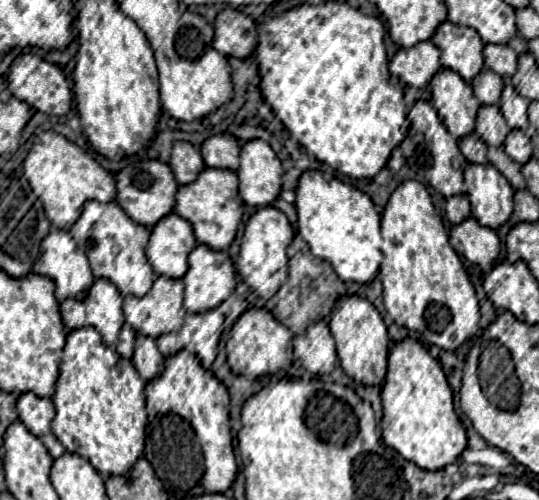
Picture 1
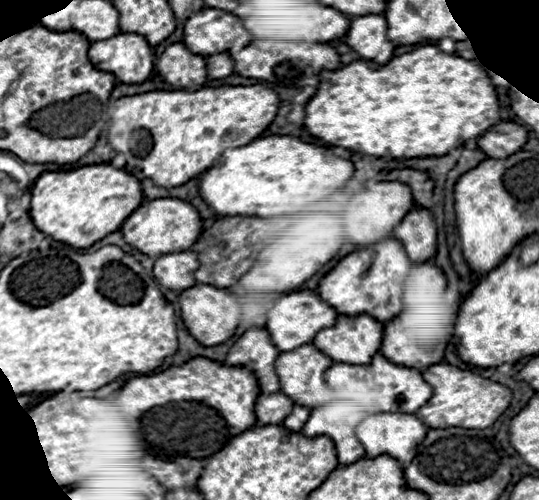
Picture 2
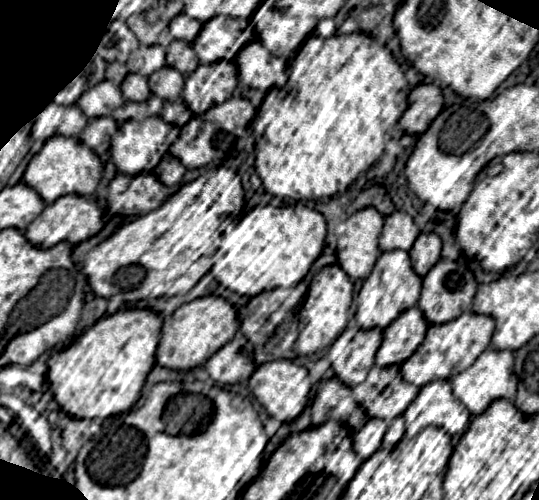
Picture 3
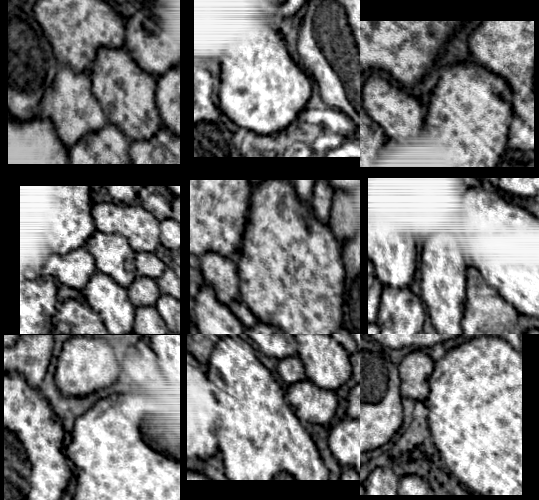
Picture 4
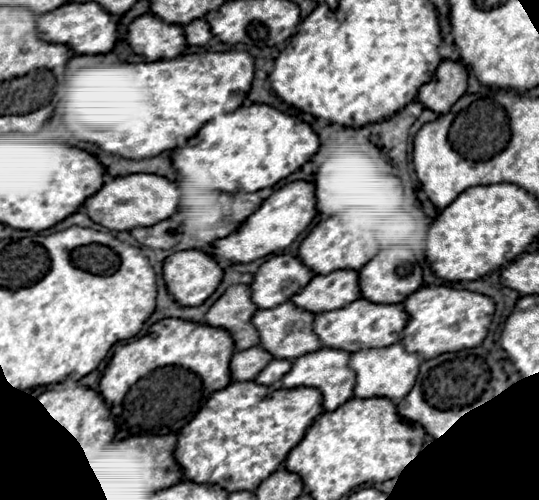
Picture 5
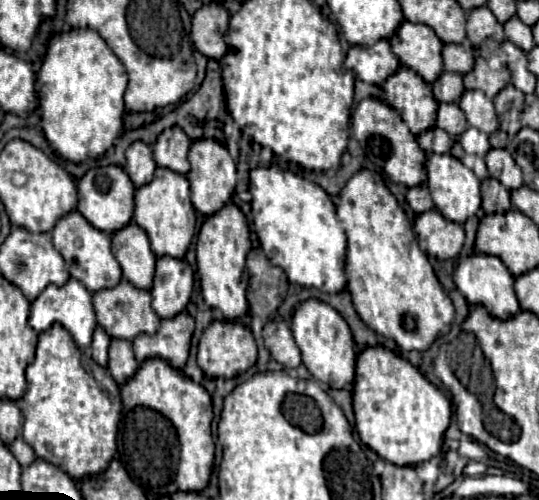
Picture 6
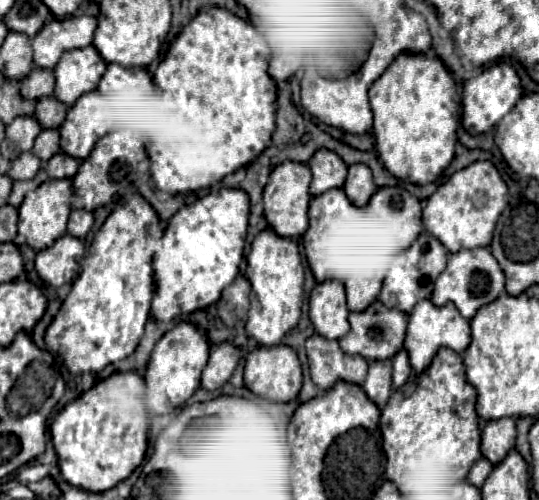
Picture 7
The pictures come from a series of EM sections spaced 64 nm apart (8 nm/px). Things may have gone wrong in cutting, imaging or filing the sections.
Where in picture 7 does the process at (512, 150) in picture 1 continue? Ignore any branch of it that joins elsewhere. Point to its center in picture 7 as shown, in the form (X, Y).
(26, 168)

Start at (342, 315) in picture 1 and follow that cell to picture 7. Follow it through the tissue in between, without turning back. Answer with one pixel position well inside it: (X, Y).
(174, 372)

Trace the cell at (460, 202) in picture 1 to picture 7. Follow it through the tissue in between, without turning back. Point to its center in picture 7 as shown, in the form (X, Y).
(80, 221)

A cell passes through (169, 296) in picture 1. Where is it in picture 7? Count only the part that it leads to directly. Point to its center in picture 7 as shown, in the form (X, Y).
(378, 333)

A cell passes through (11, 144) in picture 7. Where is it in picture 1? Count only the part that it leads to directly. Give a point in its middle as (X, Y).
(513, 106)

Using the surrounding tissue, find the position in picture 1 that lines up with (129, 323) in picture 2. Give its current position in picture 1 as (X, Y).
(291, 439)

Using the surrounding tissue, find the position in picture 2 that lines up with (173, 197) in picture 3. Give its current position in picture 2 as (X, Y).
(204, 91)

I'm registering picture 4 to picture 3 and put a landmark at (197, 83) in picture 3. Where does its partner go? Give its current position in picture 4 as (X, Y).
(122, 304)

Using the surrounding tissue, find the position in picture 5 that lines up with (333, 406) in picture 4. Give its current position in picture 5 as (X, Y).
(140, 21)

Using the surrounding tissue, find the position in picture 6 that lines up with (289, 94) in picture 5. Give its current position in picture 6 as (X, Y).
(309, 157)

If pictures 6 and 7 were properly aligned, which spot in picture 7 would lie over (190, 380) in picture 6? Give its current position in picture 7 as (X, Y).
(311, 399)

